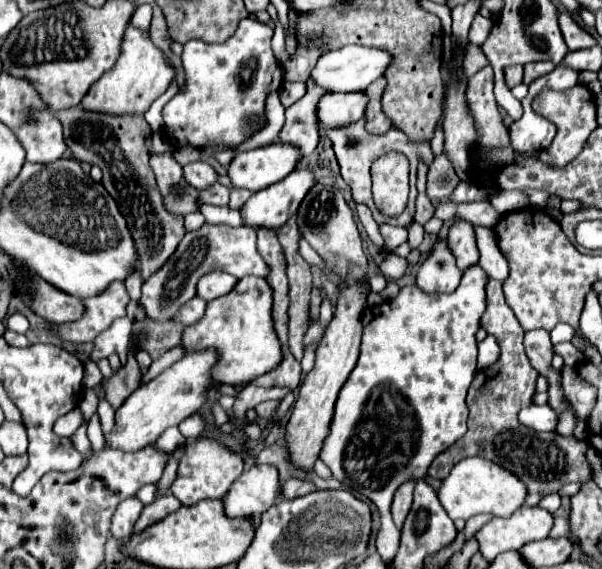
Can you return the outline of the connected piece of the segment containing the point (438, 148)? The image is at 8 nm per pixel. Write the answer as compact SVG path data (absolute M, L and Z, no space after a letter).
M443 113L439 119L434 137L431 141L431 147L432 147L432 151L435 157L440 155L443 151L444 135L443 135L443 132L441 131L442 122L443 122Z

